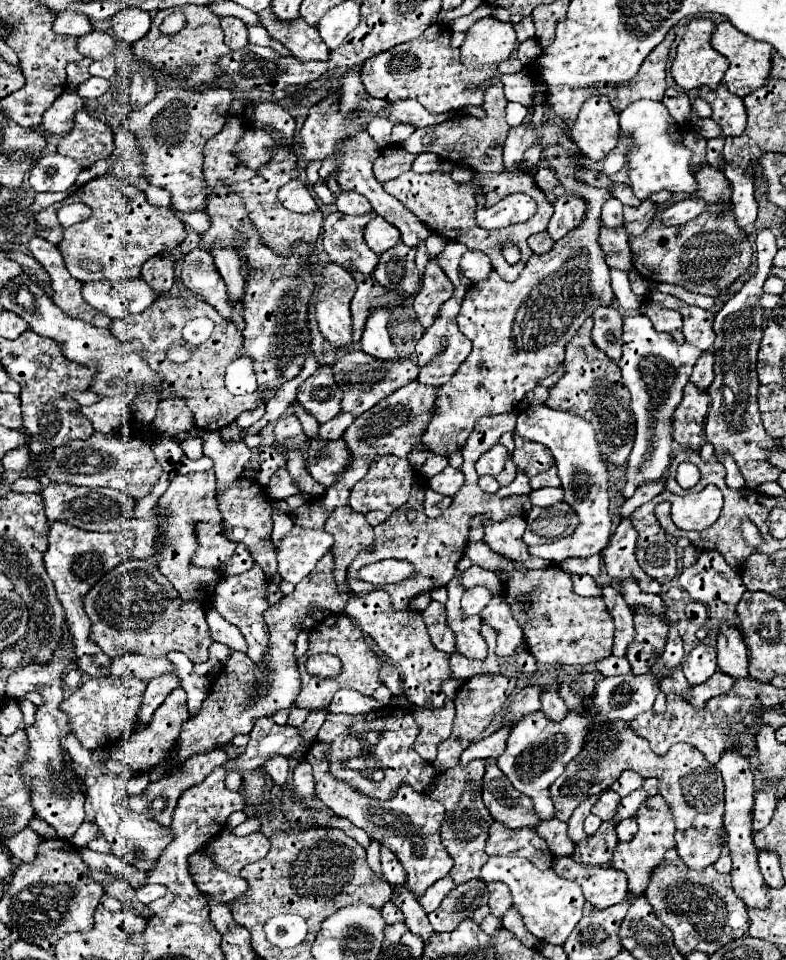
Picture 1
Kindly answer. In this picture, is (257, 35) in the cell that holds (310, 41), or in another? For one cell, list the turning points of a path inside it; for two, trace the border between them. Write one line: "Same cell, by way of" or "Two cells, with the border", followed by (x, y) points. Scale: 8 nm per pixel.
Two cells, with the border (259, 25), (262, 25), (267, 30), (269, 37), (272, 37), (275, 41), (281, 42), (281, 45), (286, 46), (286, 48), (289, 49), (290, 54)

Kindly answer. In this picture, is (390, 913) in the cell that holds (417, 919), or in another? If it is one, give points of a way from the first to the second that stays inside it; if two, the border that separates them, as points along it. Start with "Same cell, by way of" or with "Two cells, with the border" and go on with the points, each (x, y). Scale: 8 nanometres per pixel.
Two cells, with the border (391, 900), (403, 912), (403, 915), (405, 916), (404, 922)

